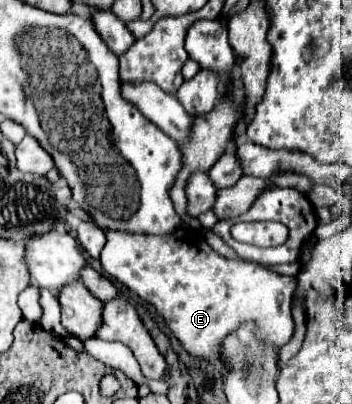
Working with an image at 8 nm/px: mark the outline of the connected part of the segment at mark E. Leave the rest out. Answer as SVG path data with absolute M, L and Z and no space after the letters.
M187 226L177 228L167 236L149 236L149 234L115 234L107 232L107 244L101 252L101 266L103 270L113 276L119 284L129 288L147 304L155 306L159 316L165 320L167 328L179 340L179 344L193 356L205 362L213 362L215 358L221 362L221 376L229 368L227 360L223 360L223 342L229 334L237 332L239 326L253 322L253 334L257 340L275 346L279 350L287 344L293 336L295 324L291 316L289 302L293 300L293 292L297 288L297 280L293 276L281 276L271 270L265 270L253 262L241 260L227 260L221 258L205 240L203 232L191 230Z

